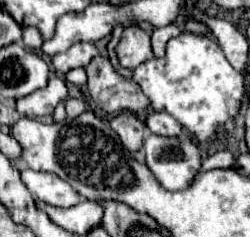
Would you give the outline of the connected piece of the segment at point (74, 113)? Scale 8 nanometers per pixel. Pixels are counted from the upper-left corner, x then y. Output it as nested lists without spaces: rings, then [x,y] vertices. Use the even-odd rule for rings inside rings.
[[[68,99],[66,101],[66,113],[68,113],[70,119],[72,117],[78,117],[84,111],[86,111],[86,103],[84,101],[80,101],[80,99]]]

